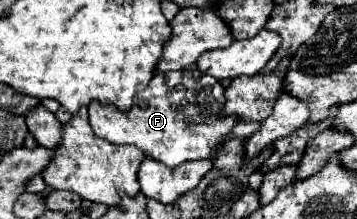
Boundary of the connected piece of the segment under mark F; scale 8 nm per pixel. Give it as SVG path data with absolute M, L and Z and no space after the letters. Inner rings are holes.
M192 64L176 72L172 70L172 72L156 74L150 80L150 84L136 94L134 104L128 112L120 112L114 106L102 106L98 100L92 100L88 106L88 120L98 138L108 140L110 144L132 144L140 148L146 156L150 158L154 156L154 160L174 168L188 160L202 160L202 158L214 156L220 150L220 142L238 124L238 120L218 120L218 108L222 108L222 96L224 96L224 88L220 86L220 82L208 74L202 74Z

